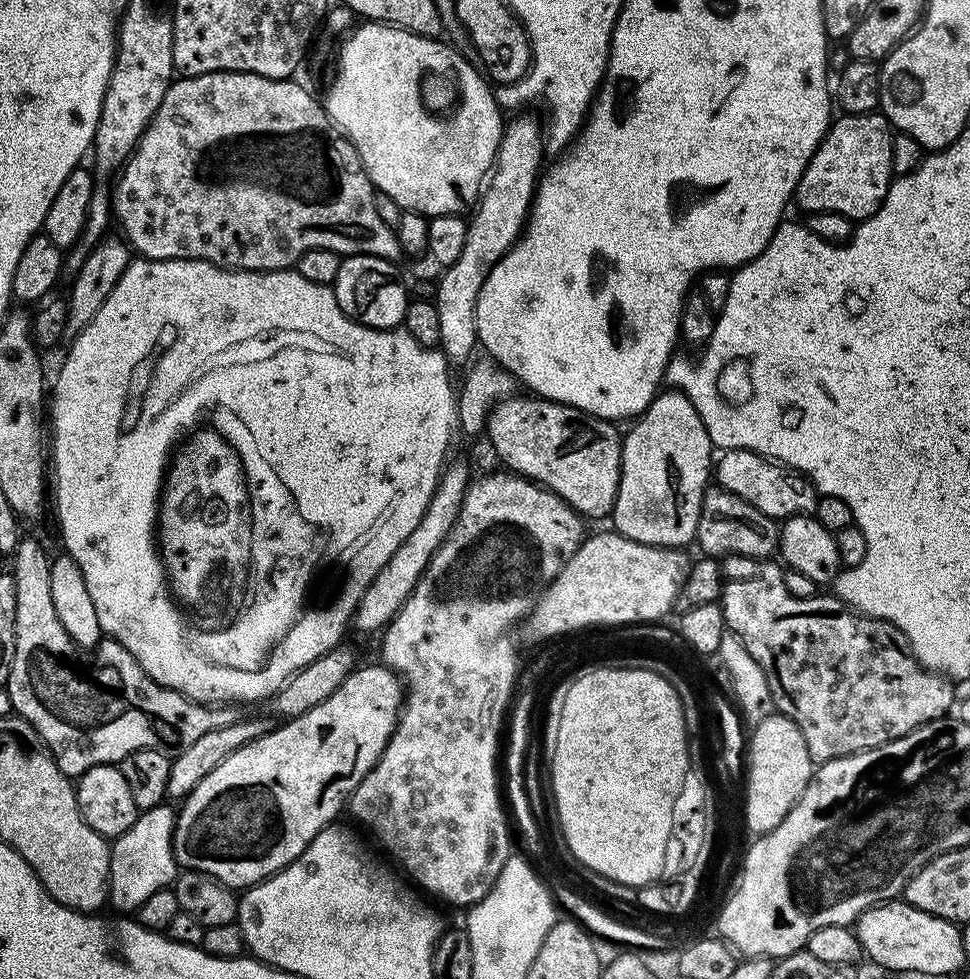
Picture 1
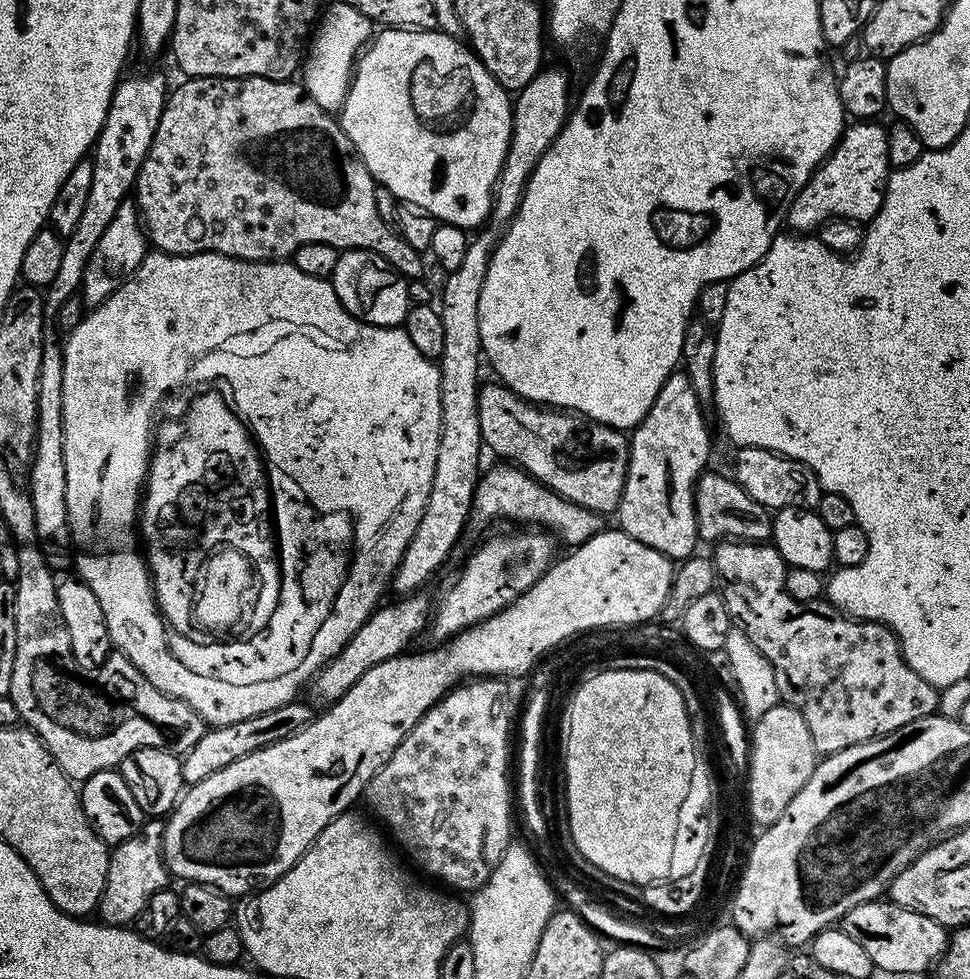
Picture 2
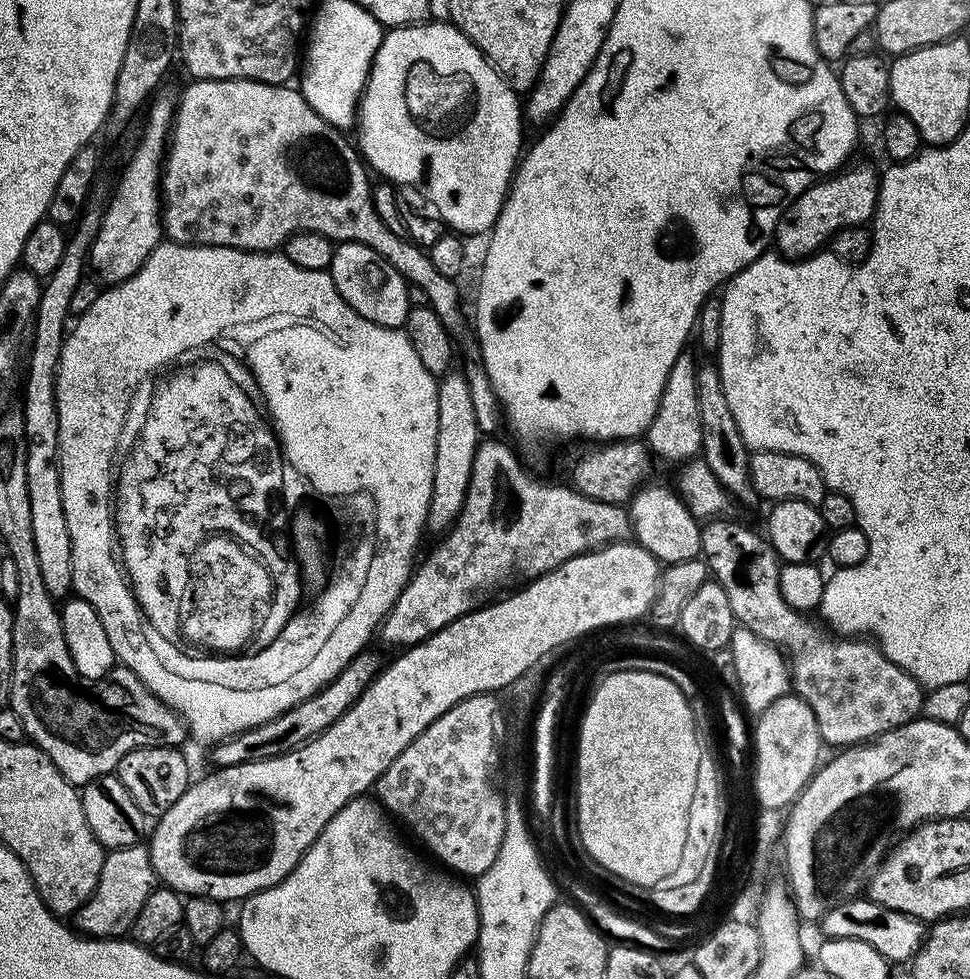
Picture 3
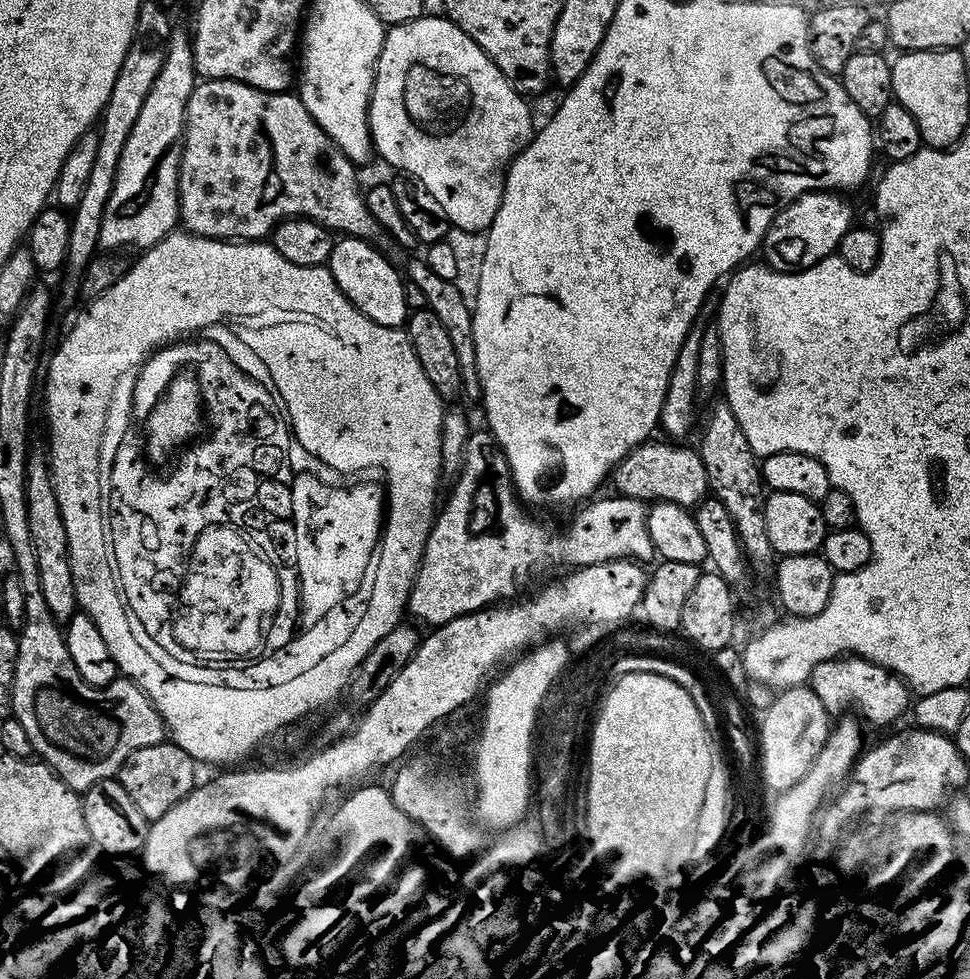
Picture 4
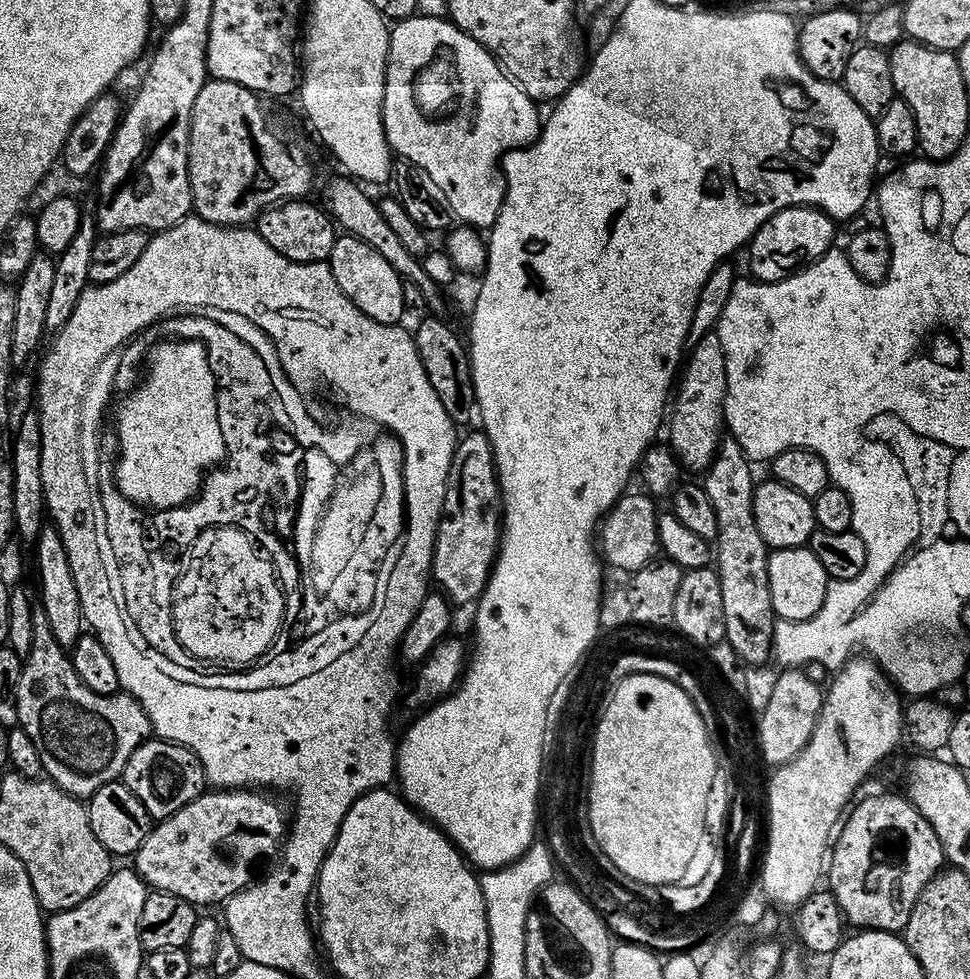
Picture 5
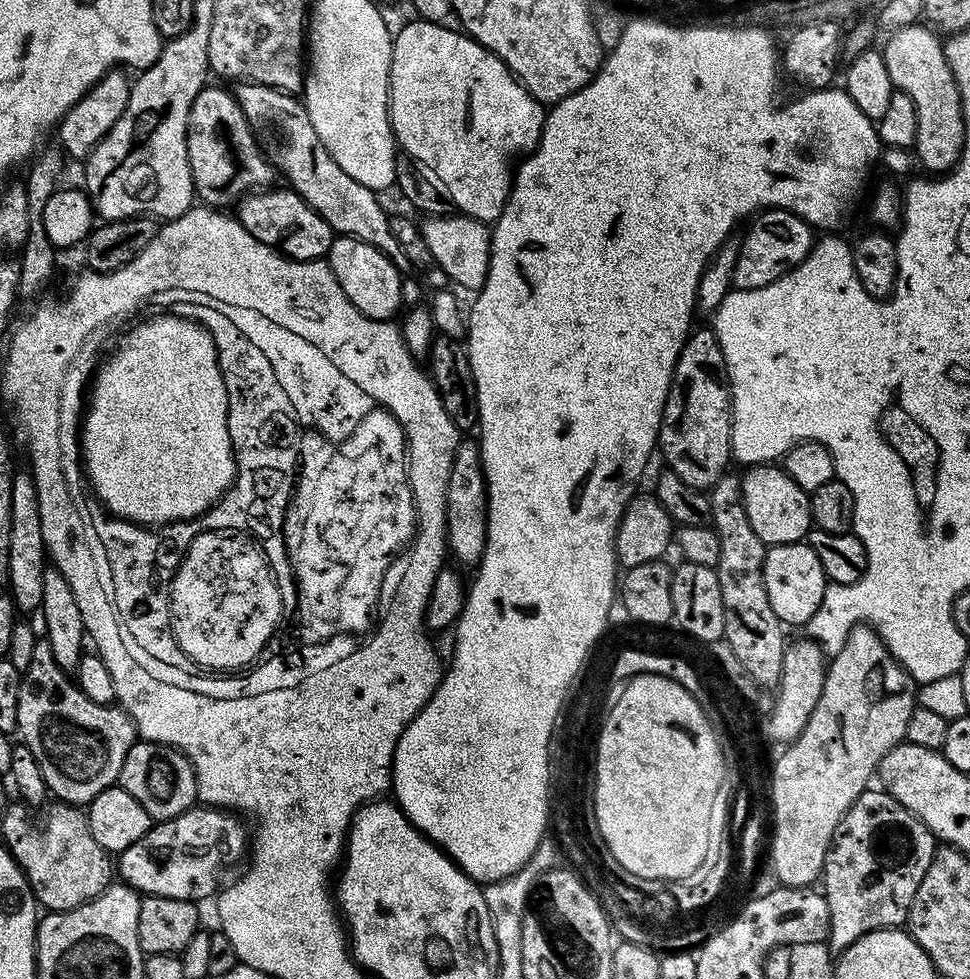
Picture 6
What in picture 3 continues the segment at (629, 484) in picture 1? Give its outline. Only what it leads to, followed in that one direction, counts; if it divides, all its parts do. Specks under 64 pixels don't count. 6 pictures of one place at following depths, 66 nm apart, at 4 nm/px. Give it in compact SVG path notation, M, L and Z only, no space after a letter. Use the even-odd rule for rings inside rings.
M685 350L678 354L674 366L670 366L670 378L662 390L658 410L650 422L646 433L646 443L653 457L683 462L693 459L701 451L702 424L699 422L698 408L698 360ZM650 484L641 487L630 501L635 543L641 544L655 560L659 560L664 566L697 559L701 555L701 525L671 487L668 489L660 484Z

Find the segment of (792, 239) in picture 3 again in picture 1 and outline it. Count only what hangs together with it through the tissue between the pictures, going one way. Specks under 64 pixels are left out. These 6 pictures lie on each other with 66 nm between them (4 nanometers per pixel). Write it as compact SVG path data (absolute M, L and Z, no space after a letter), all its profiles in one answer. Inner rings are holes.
M879 111L837 115L798 182L794 204L804 214L833 212L853 222L870 219L882 206L894 179L893 135L892 125Z

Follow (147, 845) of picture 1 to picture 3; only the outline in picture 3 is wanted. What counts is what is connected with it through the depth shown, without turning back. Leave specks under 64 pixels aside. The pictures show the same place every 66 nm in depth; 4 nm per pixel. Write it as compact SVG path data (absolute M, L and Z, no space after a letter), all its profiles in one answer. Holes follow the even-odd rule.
M143 843L111 849L102 862L100 877L92 896L75 913L75 927L92 938L120 938L131 929L138 910L158 886L158 877L148 848Z

